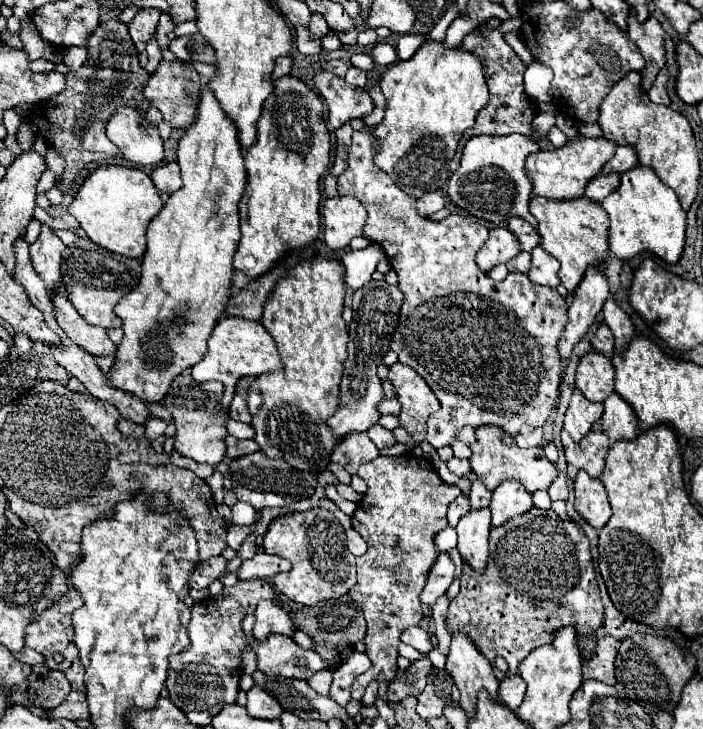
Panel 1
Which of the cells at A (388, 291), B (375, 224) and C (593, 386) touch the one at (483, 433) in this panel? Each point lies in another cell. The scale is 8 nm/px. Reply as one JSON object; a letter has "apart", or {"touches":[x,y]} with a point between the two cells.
{"A":"apart","B":{"touches":[494,425]},"C":"apart"}

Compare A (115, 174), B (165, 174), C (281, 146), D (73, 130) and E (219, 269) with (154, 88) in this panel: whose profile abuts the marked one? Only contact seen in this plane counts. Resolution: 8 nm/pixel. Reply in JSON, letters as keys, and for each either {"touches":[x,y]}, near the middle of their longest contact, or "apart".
{"A":"apart","B":"apart","C":"apart","D":{"touches":[143,90]},"E":{"touches":[197,108]}}

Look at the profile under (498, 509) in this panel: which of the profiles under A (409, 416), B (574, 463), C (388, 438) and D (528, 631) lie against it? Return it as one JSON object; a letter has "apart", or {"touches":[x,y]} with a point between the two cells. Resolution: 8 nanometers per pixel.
{"A":"apart","B":"apart","C":"apart","D":{"touches":[511,518]}}

